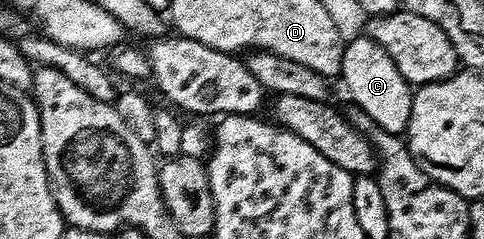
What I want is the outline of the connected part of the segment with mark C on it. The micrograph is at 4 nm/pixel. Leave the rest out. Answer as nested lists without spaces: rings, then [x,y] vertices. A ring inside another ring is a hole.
[[[367,37],[348,41],[344,48],[340,75],[348,86],[349,97],[356,102],[353,104],[366,112],[370,121],[391,135],[403,136],[407,132],[413,88],[402,77],[402,73],[398,73],[398,65],[390,61],[390,53],[386,53],[382,45]]]

